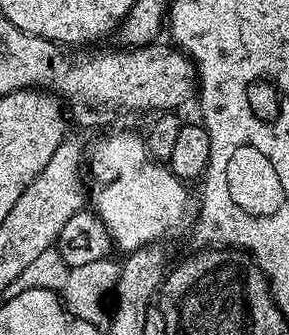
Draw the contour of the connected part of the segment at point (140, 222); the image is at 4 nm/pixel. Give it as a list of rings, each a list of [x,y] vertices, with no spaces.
[[[141,167],[137,173],[111,173],[111,179],[102,182],[97,188],[99,190],[89,197],[90,208],[96,217],[103,220],[103,226],[109,231],[114,248],[124,249],[122,252],[127,255],[144,245],[162,242],[162,237],[172,232],[167,221],[175,221],[182,226],[186,218],[188,186],[181,183],[178,177],[173,177],[170,168],[164,173],[151,173],[151,168]]]

